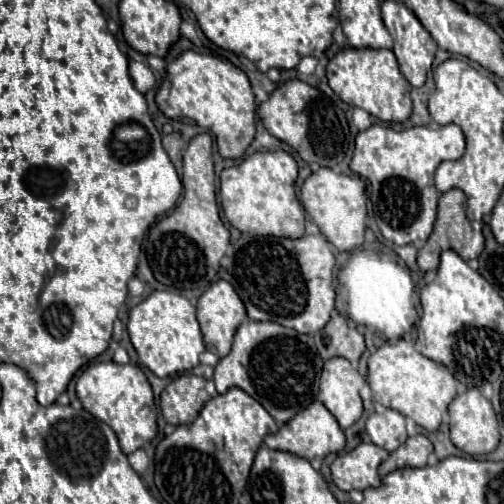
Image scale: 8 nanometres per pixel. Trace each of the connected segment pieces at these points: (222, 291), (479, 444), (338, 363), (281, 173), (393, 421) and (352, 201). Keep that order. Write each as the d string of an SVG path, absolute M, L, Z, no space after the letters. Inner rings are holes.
M216 281L200 295L196 311L206 349L218 357L226 357L234 331L246 319L238 293L228 281Z
M476 387L456 395L448 405L448 413L450 413L450 439L458 449L462 449L468 455L484 455L496 449L500 433L498 433L494 407Z
M332 357L324 363L318 399L336 417L342 429L354 425L364 411L360 399L362 387L364 377L348 359Z
M282 149L278 151L256 151L248 155L242 163L222 169L220 173L220 203L222 211L232 227L248 235L274 235L274 237L302 237L304 235L304 209L296 197L296 183L298 165L294 157Z
M386 409L384 413L372 413L366 419L366 433L374 445L392 453L408 437L406 417L394 409Z
M320 167L302 183L300 199L322 235L336 245L338 251L352 251L356 245L362 245L366 229L366 183L358 175L342 175Z

